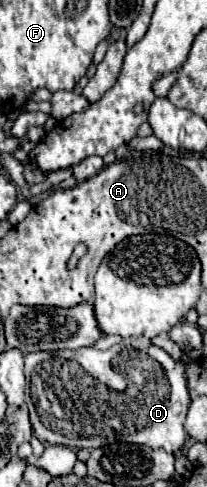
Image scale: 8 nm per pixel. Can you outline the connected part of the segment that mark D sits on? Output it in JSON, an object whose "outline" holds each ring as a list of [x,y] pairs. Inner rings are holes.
{"outline":[[[113,345],[111,349],[101,351],[95,347],[81,347],[81,349],[63,349],[63,351],[39,351],[25,356],[25,403],[29,407],[31,427],[39,441],[47,441],[51,445],[67,445],[71,449],[97,449],[105,443],[113,443],[113,437],[117,441],[135,443],[135,445],[147,445],[151,449],[165,449],[167,453],[181,451],[187,433],[185,433],[185,415],[187,407],[191,403],[187,393],[187,375],[183,373],[183,361],[189,361],[189,357],[183,353],[179,361],[171,357],[161,347],[143,347],[133,349],[131,345]],[[115,365],[121,365],[121,373],[115,373],[112,369]]]}

